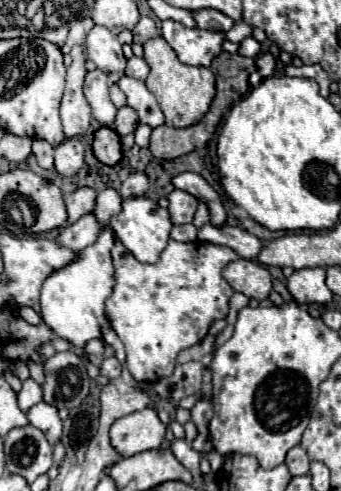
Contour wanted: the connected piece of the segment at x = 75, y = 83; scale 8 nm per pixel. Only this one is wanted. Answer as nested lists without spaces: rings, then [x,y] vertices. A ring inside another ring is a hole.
[[[73,46],[71,58],[73,62],[67,68],[67,82],[61,98],[61,122],[67,138],[81,136],[91,126],[91,108],[83,94],[83,78],[87,74],[83,48]]]

